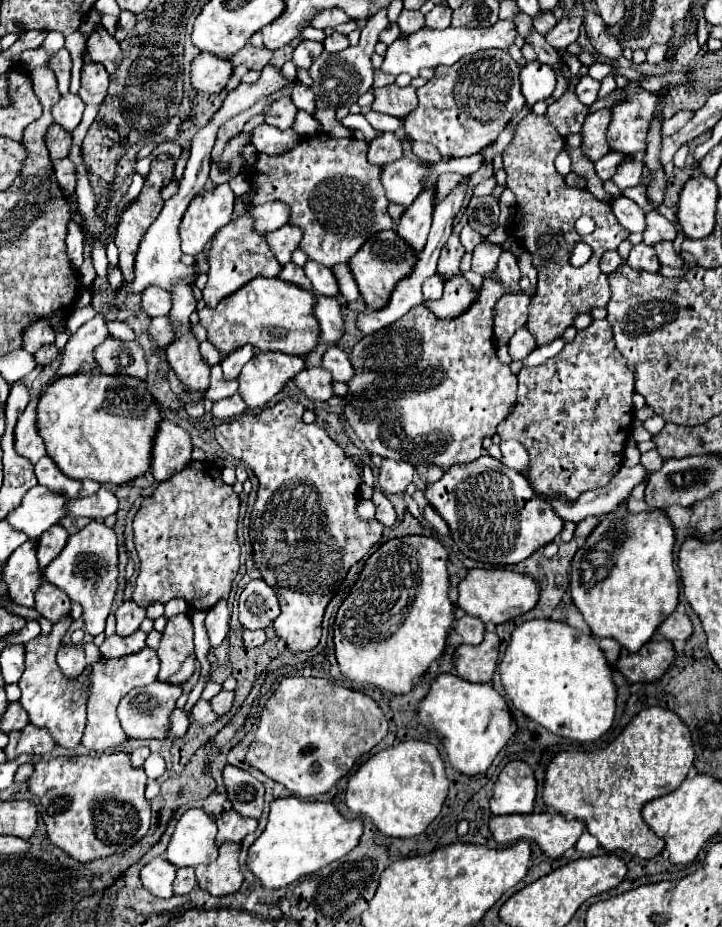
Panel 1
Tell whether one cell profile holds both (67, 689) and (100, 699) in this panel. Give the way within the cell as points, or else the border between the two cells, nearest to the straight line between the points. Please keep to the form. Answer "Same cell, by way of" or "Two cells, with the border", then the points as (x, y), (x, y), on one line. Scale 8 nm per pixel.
Two cells, with the border (81, 743), (86, 728), (86, 701), (88, 690)

